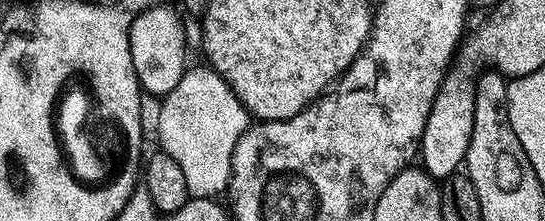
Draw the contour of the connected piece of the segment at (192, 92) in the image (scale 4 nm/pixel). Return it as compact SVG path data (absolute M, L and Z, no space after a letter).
M210 67L204 69L188 68L181 83L173 87L166 97L162 98L159 109L159 141L162 152L173 155L177 159L181 171L185 174L185 187L189 187L191 197L218 198L218 193L226 194L231 183L231 164L235 144L249 128L249 114L245 106L237 99L237 95L227 86L225 79Z

